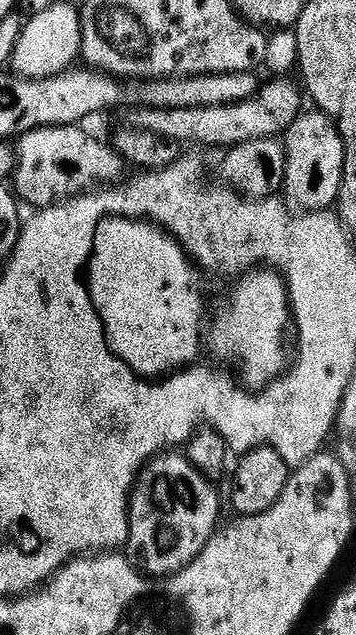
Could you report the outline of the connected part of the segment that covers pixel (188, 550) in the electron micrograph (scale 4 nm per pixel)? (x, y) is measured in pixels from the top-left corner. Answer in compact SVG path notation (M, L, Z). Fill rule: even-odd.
M178 451L159 453L148 461L130 494L128 553L148 577L167 577L192 563L219 528L218 493L205 477Z

